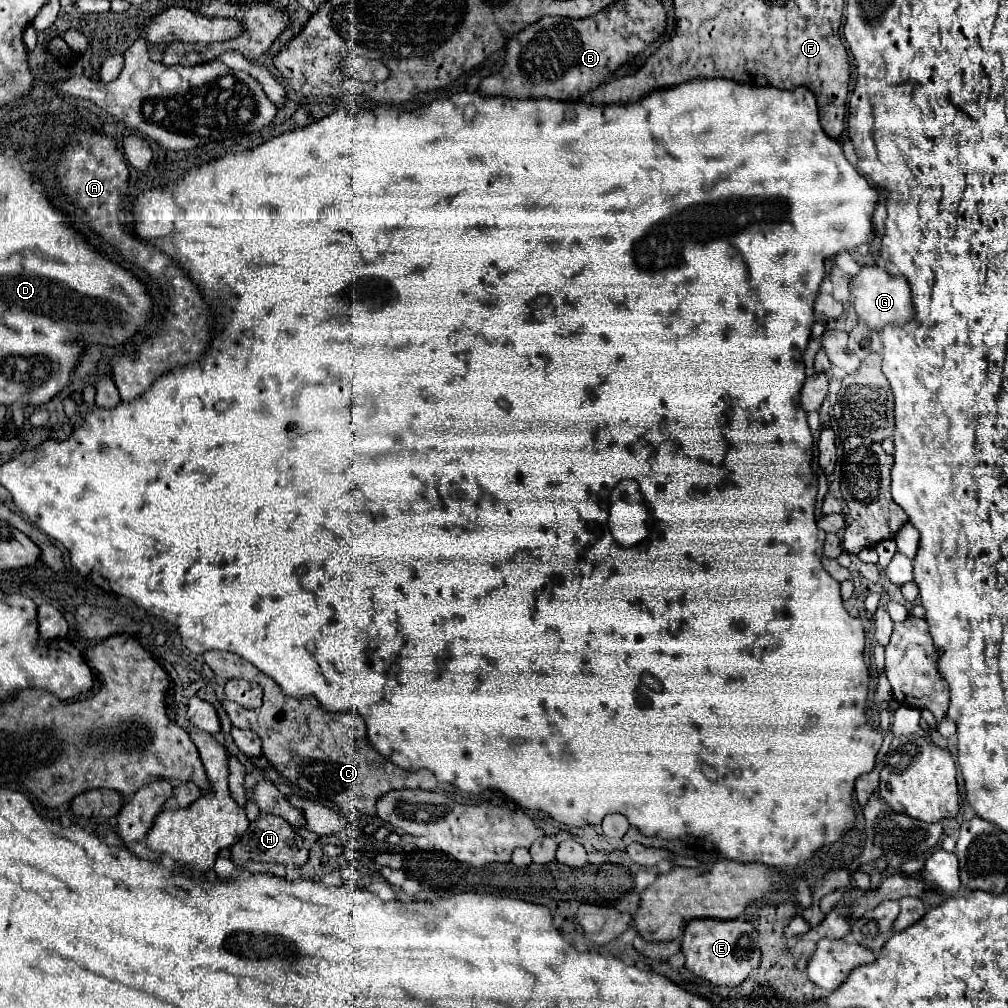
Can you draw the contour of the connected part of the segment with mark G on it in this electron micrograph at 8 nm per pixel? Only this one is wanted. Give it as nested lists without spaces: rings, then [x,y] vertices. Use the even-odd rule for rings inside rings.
[[[862,267],[850,283],[850,301],[854,303],[858,319],[872,331],[882,331],[884,325],[902,327],[916,315],[912,305],[912,293],[904,277],[890,277],[880,267]]]

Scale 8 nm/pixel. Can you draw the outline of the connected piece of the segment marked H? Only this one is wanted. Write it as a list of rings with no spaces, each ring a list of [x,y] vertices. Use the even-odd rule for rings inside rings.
[[[260,813],[254,821],[250,821],[248,831],[242,835],[242,839],[232,847],[230,861],[234,865],[244,865],[246,861],[260,861],[260,863],[294,863],[296,867],[304,865],[308,861],[308,849],[304,845],[304,839],[294,831],[288,821],[284,821],[278,815]]]

